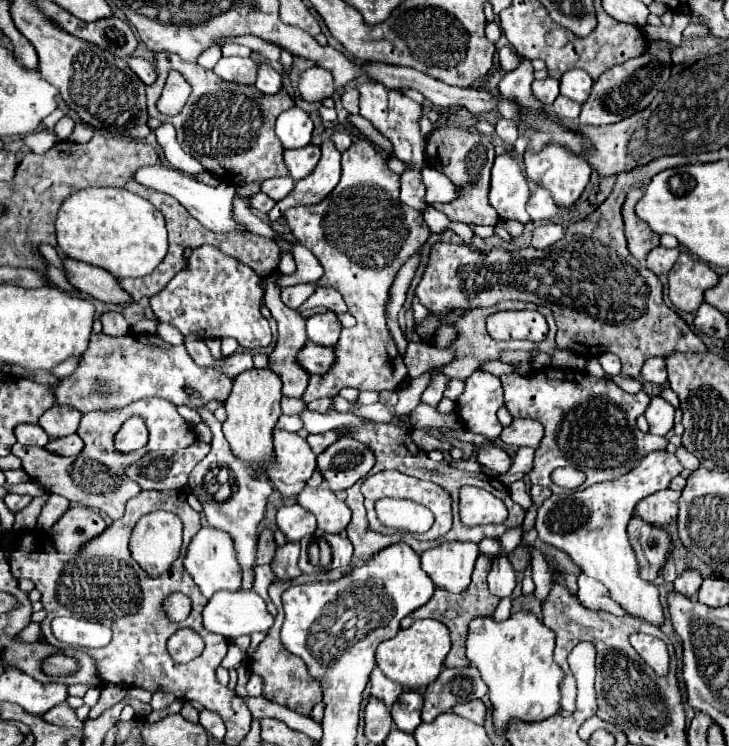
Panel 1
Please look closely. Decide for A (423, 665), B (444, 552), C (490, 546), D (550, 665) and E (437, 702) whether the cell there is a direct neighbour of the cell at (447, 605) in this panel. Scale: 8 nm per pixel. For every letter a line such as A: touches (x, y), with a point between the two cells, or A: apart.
A: touches (438, 621)
B: touches (452, 592)
C: touches (487, 555)
D: touches (467, 633)
E: touches (456, 667)

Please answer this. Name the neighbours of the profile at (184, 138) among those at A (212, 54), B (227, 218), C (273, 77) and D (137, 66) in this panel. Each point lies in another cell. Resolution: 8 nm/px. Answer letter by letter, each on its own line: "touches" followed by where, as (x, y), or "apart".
A: touches (203, 67)
B: touches (227, 182)
C: touches (265, 93)
D: touches (155, 75)

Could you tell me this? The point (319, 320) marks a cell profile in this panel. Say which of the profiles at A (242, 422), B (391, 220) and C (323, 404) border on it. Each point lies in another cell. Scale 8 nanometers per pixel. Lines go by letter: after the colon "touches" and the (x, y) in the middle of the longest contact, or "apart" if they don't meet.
A: apart
B: touches (338, 338)
C: apart

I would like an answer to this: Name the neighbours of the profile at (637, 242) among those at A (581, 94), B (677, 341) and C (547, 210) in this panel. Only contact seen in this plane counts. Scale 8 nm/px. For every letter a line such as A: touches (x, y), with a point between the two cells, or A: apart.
A: apart
B: touches (623, 224)
C: apart

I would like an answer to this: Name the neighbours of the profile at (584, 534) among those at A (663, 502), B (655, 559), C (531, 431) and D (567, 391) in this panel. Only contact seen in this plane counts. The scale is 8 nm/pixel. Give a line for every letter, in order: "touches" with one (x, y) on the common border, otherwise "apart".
A: touches (646, 497)
B: touches (634, 554)
C: apart
D: touches (627, 471)

